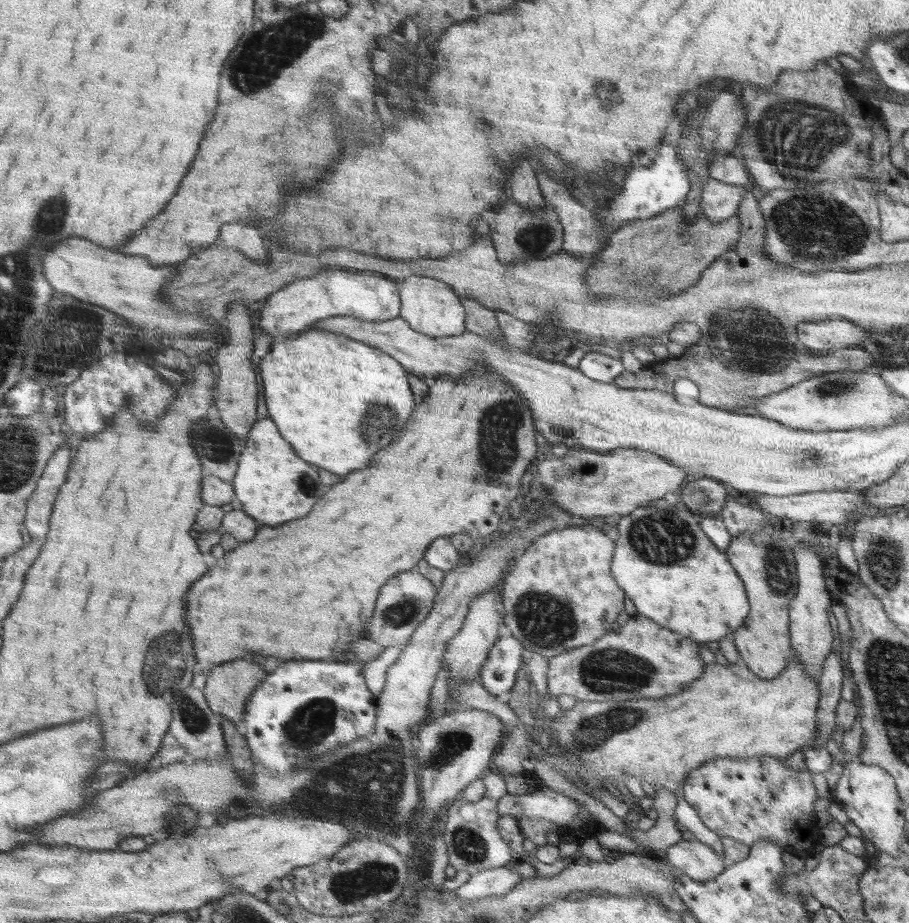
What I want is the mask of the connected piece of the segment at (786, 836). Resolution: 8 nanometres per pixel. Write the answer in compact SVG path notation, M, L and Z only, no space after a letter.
M723 756L693 770L682 790L700 820L720 837L730 837L750 847L768 839L776 841L784 852L806 858L812 855L820 836L820 828L810 818L816 800L810 772L790 768L786 759Z

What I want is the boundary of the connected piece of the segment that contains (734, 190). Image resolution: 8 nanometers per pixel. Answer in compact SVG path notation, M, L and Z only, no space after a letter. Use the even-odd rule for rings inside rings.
M710 180L705 188L699 214L708 216L711 222L721 222L737 214L745 202L749 190L744 186Z

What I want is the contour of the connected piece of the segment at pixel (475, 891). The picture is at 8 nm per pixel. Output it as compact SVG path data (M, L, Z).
M509 866L494 867L487 871L473 874L462 886L455 890L458 900L476 900L486 896L507 893L520 881L518 873Z

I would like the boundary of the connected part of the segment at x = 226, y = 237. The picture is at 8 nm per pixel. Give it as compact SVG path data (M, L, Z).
M231 223L224 226L221 231L221 242L231 244L249 256L257 260L258 264L266 264L269 260L269 250L264 244L264 238L259 230L244 223Z

